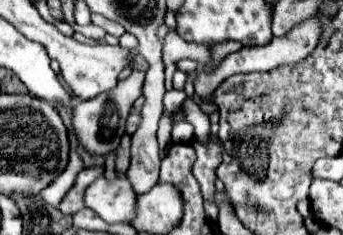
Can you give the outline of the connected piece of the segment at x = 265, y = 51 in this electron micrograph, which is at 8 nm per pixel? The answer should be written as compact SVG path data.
M306 19L302 23L298 23L288 35L284 37L274 37L268 45L264 47L244 47L242 51L236 51L236 53L230 53L218 67L214 67L210 73L206 73L204 69L198 69L196 71L196 79L194 79L194 89L196 89L196 95L204 101L204 103L210 103L210 105L216 105L212 101L212 93L216 91L216 87L236 75L236 73L252 73L252 71L268 71L268 69L274 69L278 65L286 65L286 63L296 63L296 61L302 61L304 57L308 57L316 43L318 43L318 37L320 37L320 23L316 19Z

